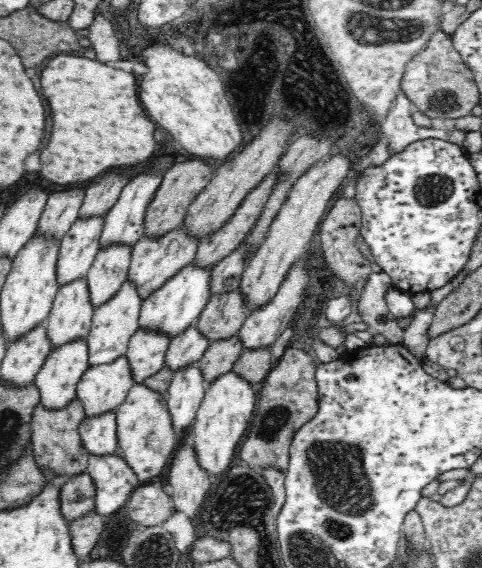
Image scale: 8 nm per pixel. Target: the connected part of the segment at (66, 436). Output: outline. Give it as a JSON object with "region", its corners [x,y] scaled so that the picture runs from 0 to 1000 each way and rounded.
{"region":[[[162,699],[141,710],[139,717],[124,722],[100,722],[91,718],[87,706],[73,715],[62,762],[66,796],[71,796],[71,806],[85,831],[102,826],[114,836],[145,840],[176,829],[183,820],[185,799],[170,782],[162,759],[162,748],[174,734],[174,715],[166,711]]]}

